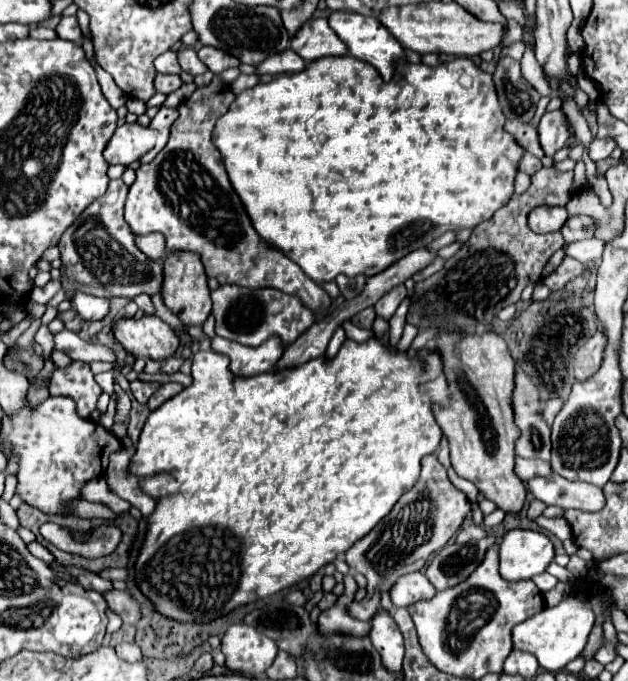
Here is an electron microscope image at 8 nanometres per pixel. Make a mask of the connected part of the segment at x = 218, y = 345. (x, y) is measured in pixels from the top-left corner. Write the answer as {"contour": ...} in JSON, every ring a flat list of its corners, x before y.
{"contour":[[222,337,212,339,212,349,230,357,230,371,236,375,260,375,272,371,280,361,286,345,280,337,270,337,258,347,250,348,235,341,226,341]]}

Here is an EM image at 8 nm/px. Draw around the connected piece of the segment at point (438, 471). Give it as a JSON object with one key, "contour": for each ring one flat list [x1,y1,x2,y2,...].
{"contour":[[426,455,422,459,418,483,398,499,394,509,366,537,358,539,346,551,346,563,354,567,354,573,362,573,368,579,366,597,360,603,350,605,350,615,360,621,372,621,380,609,382,591,390,591,402,575,420,571,430,553,444,547,460,529,468,511,470,501,450,483,446,469,438,463,436,455]]}

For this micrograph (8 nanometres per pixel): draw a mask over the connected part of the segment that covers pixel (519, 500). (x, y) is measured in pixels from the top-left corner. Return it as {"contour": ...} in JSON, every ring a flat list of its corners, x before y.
{"contour":[[442,333,436,349,444,359,444,373,454,405,448,409,434,407,434,415,448,439,454,471,472,481,504,513,520,513,526,505,526,487,514,473,516,441,520,437,512,407,516,363,504,339,496,333]]}

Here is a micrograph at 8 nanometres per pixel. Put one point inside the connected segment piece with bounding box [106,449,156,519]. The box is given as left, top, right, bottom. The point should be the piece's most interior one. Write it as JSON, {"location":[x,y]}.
{"location":[120,480]}

